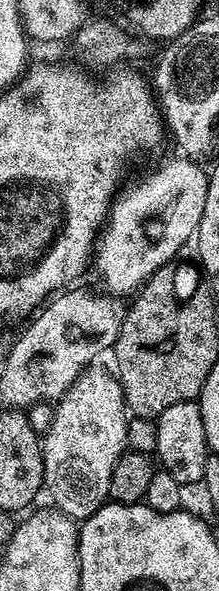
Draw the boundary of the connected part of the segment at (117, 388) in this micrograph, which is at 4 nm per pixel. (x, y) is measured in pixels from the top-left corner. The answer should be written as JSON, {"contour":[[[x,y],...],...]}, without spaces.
{"contour":[[[85,369],[69,388],[56,400],[51,429],[42,438],[44,457],[44,490],[50,495],[52,506],[75,521],[84,521],[108,502],[111,475],[115,465],[126,451],[126,425],[128,423],[125,394],[121,382],[105,371]]]}

